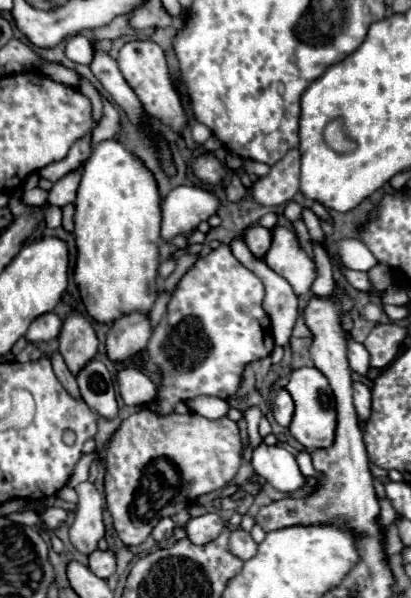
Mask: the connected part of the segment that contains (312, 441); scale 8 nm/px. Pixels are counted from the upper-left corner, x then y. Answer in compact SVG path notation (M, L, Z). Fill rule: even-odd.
M299 368L291 374L287 388L295 400L295 414L293 414L293 420L289 426L295 440L301 442L307 450L331 446L331 442L335 438L337 412L335 412L335 396L333 396L333 390L331 390L327 378L317 368Z

